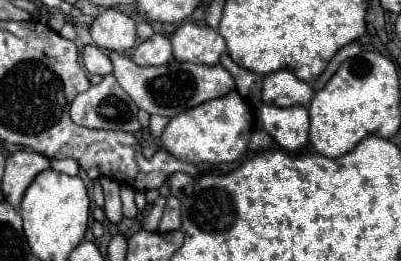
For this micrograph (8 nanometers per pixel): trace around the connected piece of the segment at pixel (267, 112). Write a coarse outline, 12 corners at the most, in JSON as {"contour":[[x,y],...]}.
{"contour":[[257,103],[255,127],[295,153],[307,143],[303,105]]}

